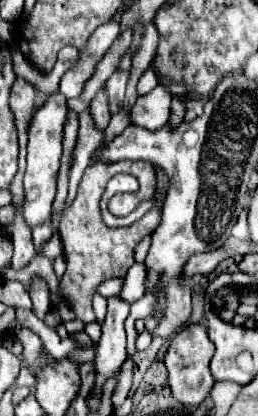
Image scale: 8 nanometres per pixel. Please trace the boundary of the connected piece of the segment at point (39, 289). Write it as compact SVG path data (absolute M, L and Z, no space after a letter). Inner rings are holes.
M34 278L32 280L32 286L30 286L30 298L34 302L34 314L38 318L44 318L48 312L50 312L50 288L46 286L44 280L40 278Z

